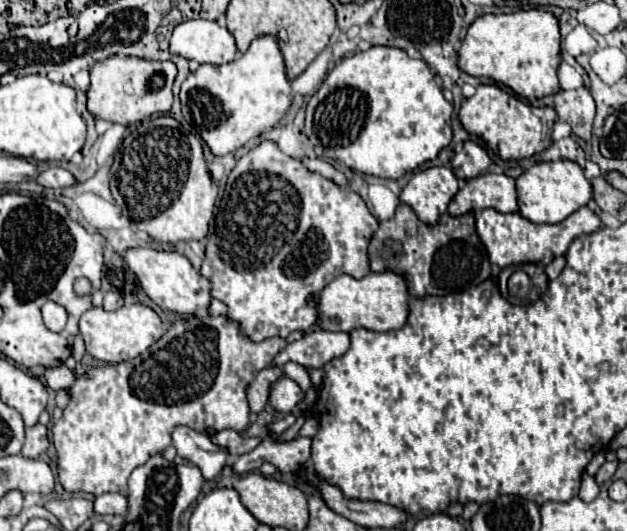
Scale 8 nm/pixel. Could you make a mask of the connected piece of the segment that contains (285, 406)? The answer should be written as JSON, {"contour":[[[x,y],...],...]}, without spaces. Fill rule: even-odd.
{"contour":[[[281,376],[275,384],[271,384],[269,390],[269,404],[277,410],[277,412],[291,412],[293,406],[299,402],[299,398],[303,398],[301,388],[287,376]]]}

